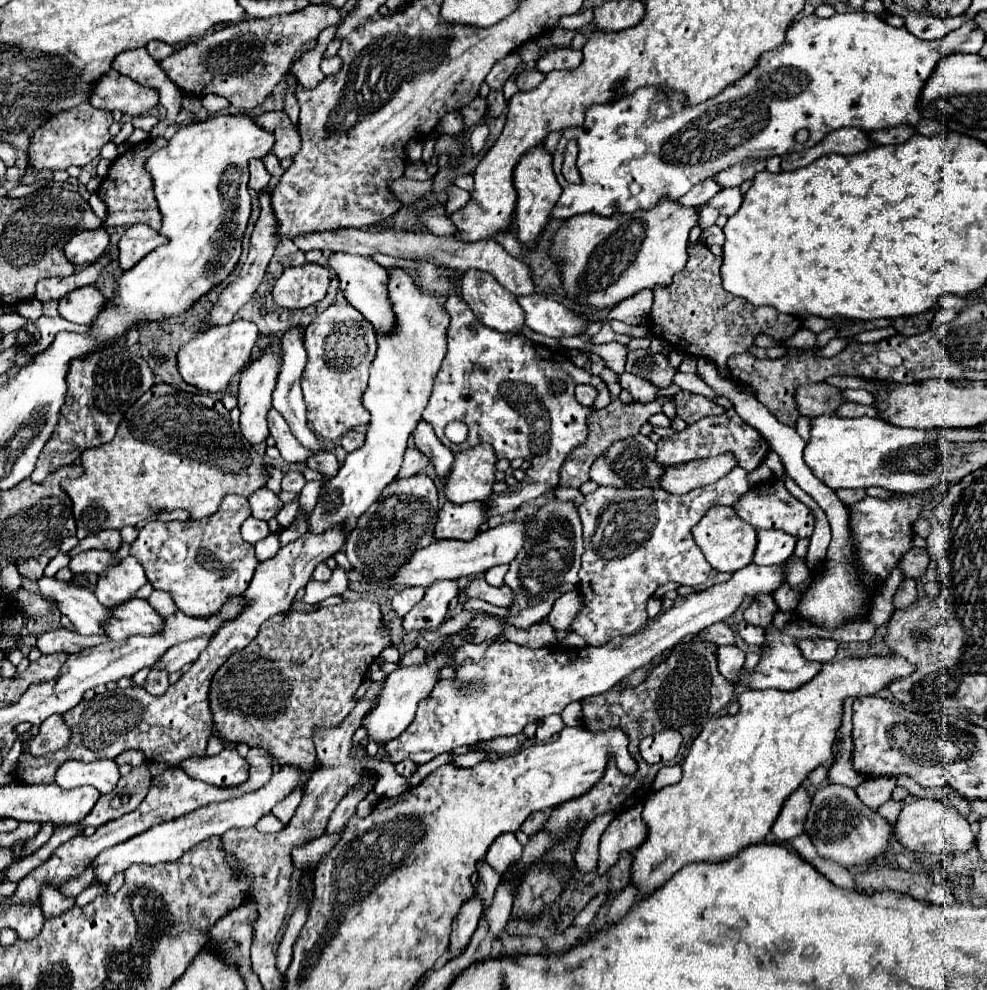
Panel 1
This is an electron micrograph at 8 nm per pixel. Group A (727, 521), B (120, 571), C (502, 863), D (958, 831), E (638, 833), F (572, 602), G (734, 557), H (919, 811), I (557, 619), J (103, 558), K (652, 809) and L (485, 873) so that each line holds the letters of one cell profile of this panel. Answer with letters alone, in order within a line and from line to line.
A G
B
C
D H
E
F I
J
K
L

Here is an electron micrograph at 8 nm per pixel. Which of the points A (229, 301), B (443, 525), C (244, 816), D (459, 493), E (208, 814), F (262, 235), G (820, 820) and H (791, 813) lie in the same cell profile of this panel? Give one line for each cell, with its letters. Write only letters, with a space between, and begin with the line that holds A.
A F
B
C E
D
G
H

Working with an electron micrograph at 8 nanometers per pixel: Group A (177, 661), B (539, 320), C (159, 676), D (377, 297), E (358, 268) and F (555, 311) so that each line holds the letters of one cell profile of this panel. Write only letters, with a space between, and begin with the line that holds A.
A
B F
C
D E

